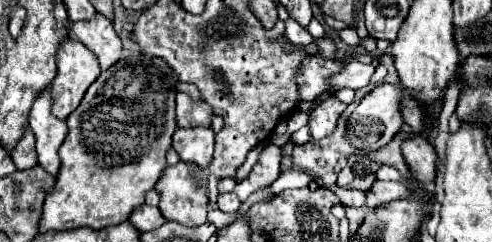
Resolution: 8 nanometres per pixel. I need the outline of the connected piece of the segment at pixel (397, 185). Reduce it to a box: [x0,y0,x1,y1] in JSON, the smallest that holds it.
[367,180,407,208]

